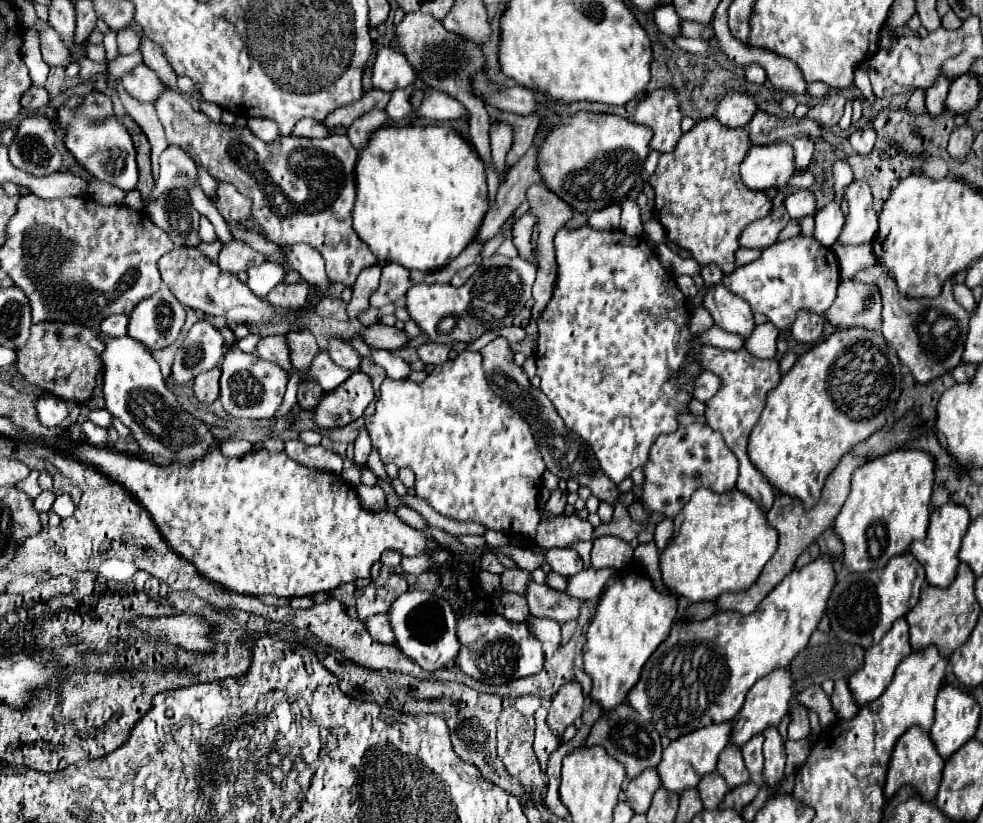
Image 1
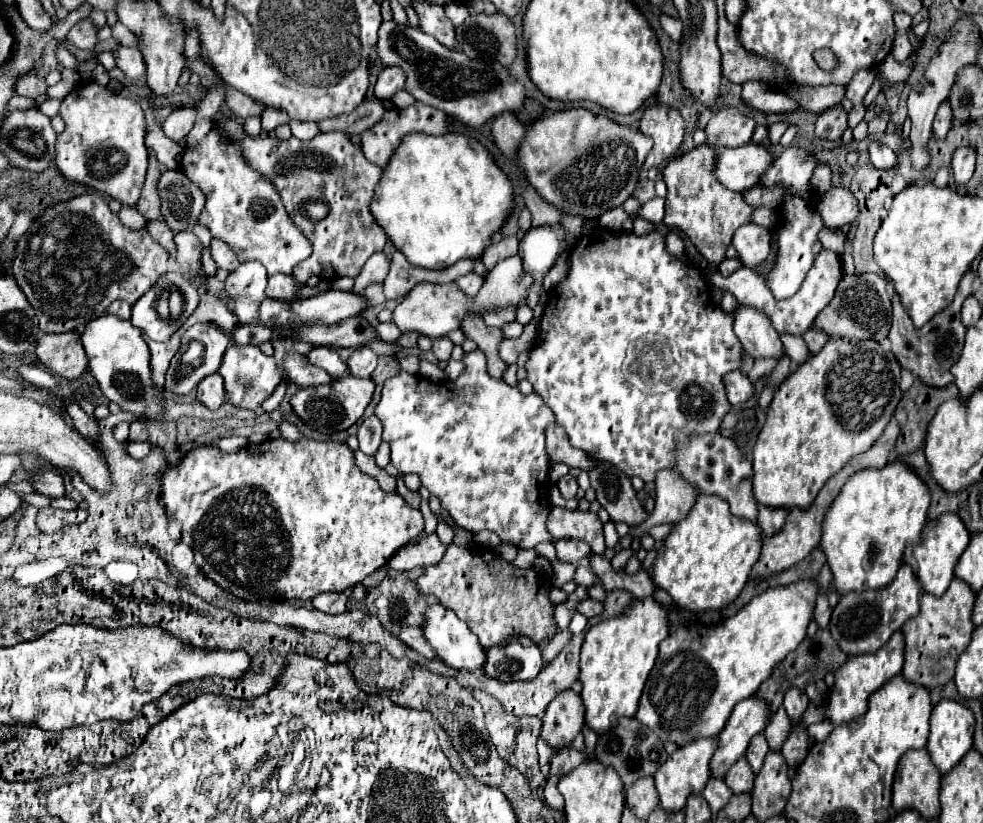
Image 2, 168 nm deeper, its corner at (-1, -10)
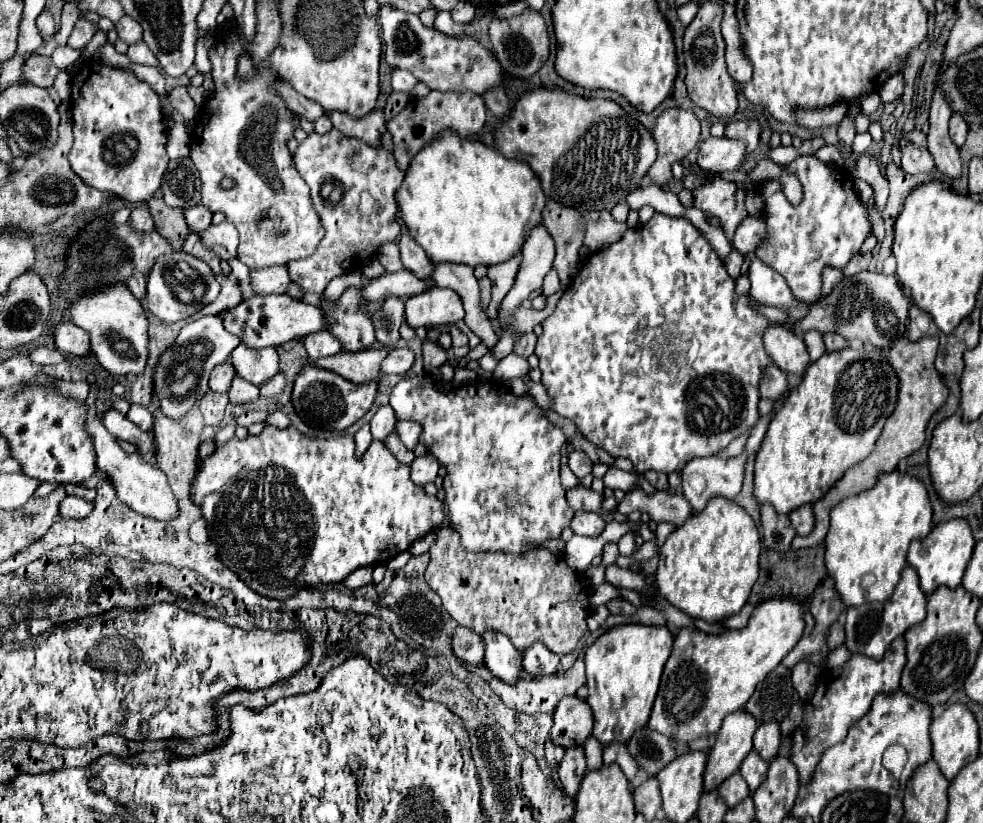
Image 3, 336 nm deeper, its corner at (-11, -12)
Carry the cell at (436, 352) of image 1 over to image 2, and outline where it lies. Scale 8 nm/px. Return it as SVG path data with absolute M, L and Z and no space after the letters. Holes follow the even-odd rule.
M436 338L436 340L432 340L432 352L434 352L434 356L440 362L448 362L450 360L452 348L454 348L454 344L448 338Z

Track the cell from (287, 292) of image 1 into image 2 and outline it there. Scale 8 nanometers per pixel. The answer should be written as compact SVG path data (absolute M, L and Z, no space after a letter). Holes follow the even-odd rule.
M276 274L268 278L266 296L274 300L296 300L300 296L300 284L286 274Z

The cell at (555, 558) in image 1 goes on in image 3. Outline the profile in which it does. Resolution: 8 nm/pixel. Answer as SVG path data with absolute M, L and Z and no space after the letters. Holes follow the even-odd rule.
M580 510L574 514L572 518L572 530L574 534L584 534L584 536L596 536L604 530L606 522L604 518L598 514L598 512L586 512L586 510Z

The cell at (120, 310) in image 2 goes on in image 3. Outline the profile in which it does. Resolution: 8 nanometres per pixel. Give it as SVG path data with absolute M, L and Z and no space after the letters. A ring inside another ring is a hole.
M134 272L128 278L128 286L132 288L132 292L136 294L136 298L144 298L146 296L146 276L140 272Z

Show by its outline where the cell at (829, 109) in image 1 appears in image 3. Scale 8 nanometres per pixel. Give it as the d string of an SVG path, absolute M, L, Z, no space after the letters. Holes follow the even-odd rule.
M846 116L846 118L842 120L842 124L838 126L838 138L840 138L840 144L844 144L844 146L852 146L854 136L856 136L856 130L854 130L854 120Z

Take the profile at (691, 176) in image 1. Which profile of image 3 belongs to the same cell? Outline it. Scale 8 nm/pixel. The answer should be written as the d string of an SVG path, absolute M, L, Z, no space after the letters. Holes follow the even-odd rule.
M714 178L702 188L694 188L694 206L698 206L702 212L718 216L728 240L732 240L740 220L744 220L744 214L748 214L744 200L736 198L736 192L738 186L722 178Z

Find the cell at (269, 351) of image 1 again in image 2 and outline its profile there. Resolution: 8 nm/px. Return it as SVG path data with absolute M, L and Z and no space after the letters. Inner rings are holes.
M288 352L282 362L282 370L286 372L288 380L294 382L298 388L306 386L318 386L330 382L330 376L324 370L318 370L316 366L310 366L308 358L296 352Z

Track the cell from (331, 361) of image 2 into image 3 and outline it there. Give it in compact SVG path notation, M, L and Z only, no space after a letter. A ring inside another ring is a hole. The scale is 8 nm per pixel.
M326 330L304 336L302 344L304 344L310 360L318 360L318 358L324 358L324 356L332 356L332 354L338 354L342 350L340 348L340 342L330 332L326 332Z

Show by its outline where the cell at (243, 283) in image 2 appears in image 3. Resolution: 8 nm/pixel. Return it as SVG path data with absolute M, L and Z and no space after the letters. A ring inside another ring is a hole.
M232 258L230 262L230 268L232 268L232 272L234 272L234 276L238 278L238 282L250 282L250 276L248 276L248 268L238 260L238 258Z

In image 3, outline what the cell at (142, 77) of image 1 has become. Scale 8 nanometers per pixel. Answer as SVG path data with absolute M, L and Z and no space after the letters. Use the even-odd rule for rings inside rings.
M124 14L118 22L116 22L116 30L118 30L118 38L122 38L128 44L134 44L136 40L142 38L142 26L128 14Z

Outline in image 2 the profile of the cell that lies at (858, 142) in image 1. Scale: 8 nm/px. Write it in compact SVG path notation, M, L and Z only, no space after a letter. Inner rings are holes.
M880 142L868 144L868 156L870 156L870 164L878 170L886 170L886 168L894 166L894 162L896 162L896 152Z

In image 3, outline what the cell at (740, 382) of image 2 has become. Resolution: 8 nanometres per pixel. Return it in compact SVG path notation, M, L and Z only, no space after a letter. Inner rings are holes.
M770 366L768 372L764 374L764 380L760 382L760 396L762 398L780 398L788 390L788 380L786 374L778 366Z

